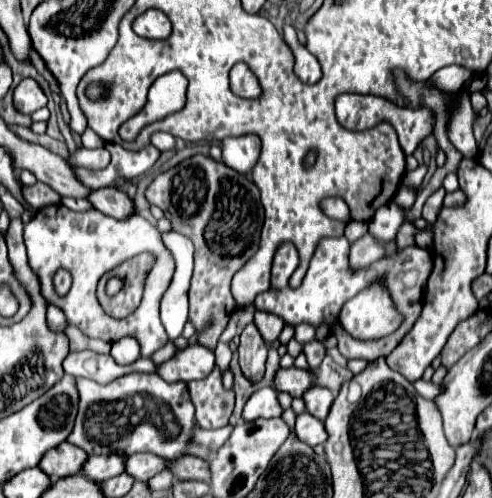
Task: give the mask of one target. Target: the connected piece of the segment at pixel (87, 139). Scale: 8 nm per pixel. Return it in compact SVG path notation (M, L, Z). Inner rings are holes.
M86 130L84 134L82 134L82 146L84 148L100 148L100 146L104 146L104 140L94 132L94 130Z

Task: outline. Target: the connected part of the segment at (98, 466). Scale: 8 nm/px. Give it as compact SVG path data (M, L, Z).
M110 454L110 456L92 456L84 464L84 474L92 478L94 482L104 482L108 478L114 478L116 474L124 472L124 458L122 454Z

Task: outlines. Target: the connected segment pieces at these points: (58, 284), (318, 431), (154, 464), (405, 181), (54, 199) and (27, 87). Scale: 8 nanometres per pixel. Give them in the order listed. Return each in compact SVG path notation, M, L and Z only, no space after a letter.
M58 270L54 274L54 290L58 294L66 294L68 288L70 288L70 274L66 270Z
M308 412L298 414L294 432L298 434L298 438L302 442L306 442L310 446L318 446L328 440L328 432L324 430L324 422L320 422L318 418L312 418L312 414L308 414Z
M132 454L126 460L126 472L132 474L136 480L150 480L158 472L168 468L168 460L156 454Z
M424 164L418 166L418 168L412 170L412 172L406 172L404 178L402 178L402 186L410 188L410 190L418 190L420 184L422 184L422 180L424 180L424 174L426 174L426 166L424 166Z
M36 182L34 186L22 186L22 196L36 210L44 208L48 204L60 202L60 194L56 194L50 186L46 186L42 182Z
M24 78L16 90L14 90L14 106L22 114L32 114L38 108L44 108L48 104L48 98L40 84L34 78Z

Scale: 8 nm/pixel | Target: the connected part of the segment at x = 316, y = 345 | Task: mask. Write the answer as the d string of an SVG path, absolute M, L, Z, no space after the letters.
M318 340L308 342L302 350L304 350L304 354L306 354L308 364L310 364L310 368L312 368L312 370L316 370L316 368L322 364L324 356L326 356L326 350L324 350L324 346L322 346Z

